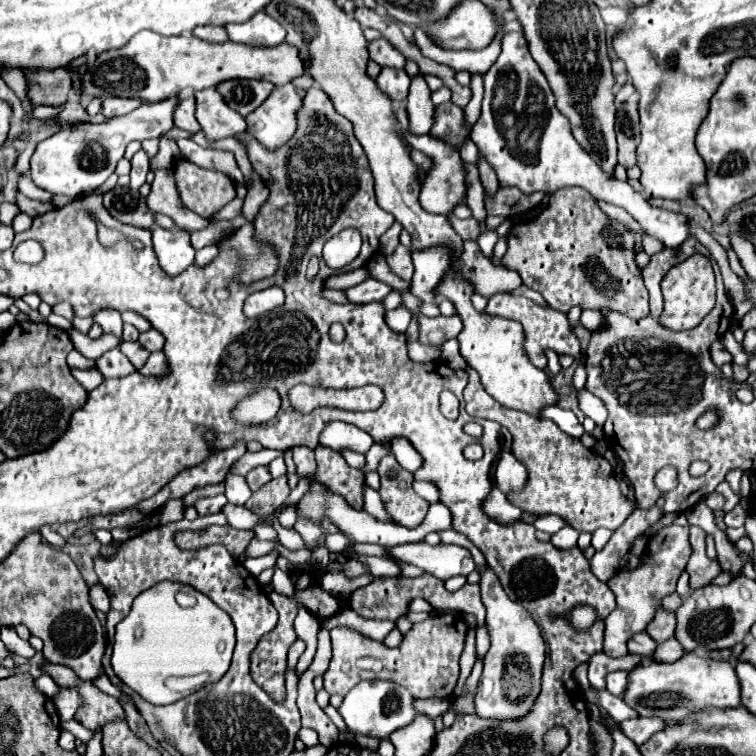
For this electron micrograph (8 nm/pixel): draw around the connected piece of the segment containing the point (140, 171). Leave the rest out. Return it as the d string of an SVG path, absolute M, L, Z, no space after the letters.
M139 150L131 160L131 188L139 190L145 184L145 176L149 172L149 156Z

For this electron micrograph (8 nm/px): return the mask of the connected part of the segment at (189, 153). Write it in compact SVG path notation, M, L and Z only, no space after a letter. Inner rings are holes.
M179 140L179 150L181 156L201 168L217 168L225 172L235 184L243 184L243 172L239 170L235 156L227 150L211 150L211 148L201 148L193 140Z

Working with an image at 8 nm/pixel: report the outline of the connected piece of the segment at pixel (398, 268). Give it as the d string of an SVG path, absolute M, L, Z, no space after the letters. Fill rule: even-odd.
M397 246L397 250L387 256L387 264L391 266L391 270L397 276L401 276L403 280L411 280L411 276L413 276L413 262L411 262L411 250L409 248Z

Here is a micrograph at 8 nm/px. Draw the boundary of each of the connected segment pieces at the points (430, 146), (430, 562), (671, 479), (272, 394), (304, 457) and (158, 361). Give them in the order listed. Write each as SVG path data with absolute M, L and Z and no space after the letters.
M397 104L395 106L395 116L397 120L401 122L401 132L405 134L407 142L421 150L425 156L429 156L433 160L433 168L431 172L427 174L423 186L421 186L421 194L419 194L419 202L421 206L431 212L431 214L449 214L453 208L465 204L465 196L467 196L467 170L465 170L465 162L461 160L461 156L457 154L455 148L447 146L447 144L441 144L439 140L433 140L431 136L411 136L407 132L407 112L405 112L405 106L403 104Z
M413 542L393 546L389 548L389 552L397 560L419 566L421 570L437 576L439 580L447 580L453 576L467 576L475 570L471 552L457 544L429 546L427 542Z
M665 466L655 475L654 482L659 489L670 489L677 486L677 470L673 466Z
M261 388L253 396L241 400L232 414L241 424L260 425L269 422L279 412L279 406L279 394L271 388Z
M297 446L297 448L289 448L289 450L291 450L293 460L295 460L295 464L297 464L297 474L299 474L299 476L303 476L303 474L313 476L313 472L315 472L313 450L309 450L309 448L301 448L301 446Z
M153 352L139 372L145 374L145 376L161 376L161 374L165 374L165 368L167 368L165 354L163 352Z

